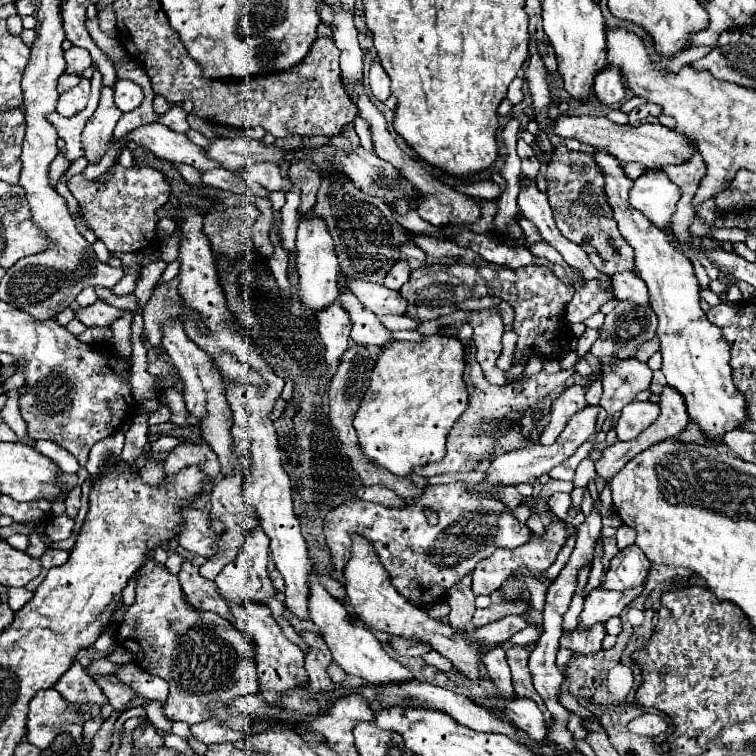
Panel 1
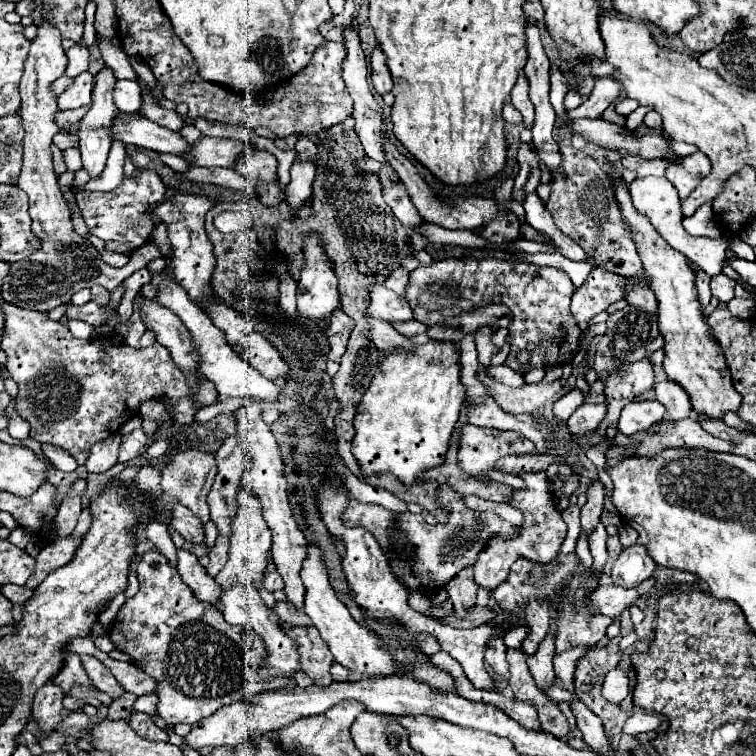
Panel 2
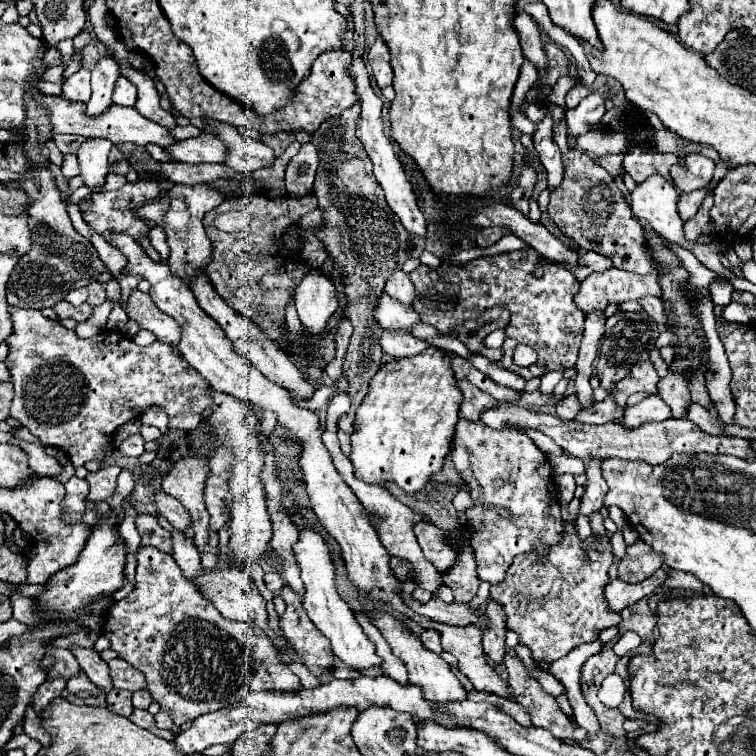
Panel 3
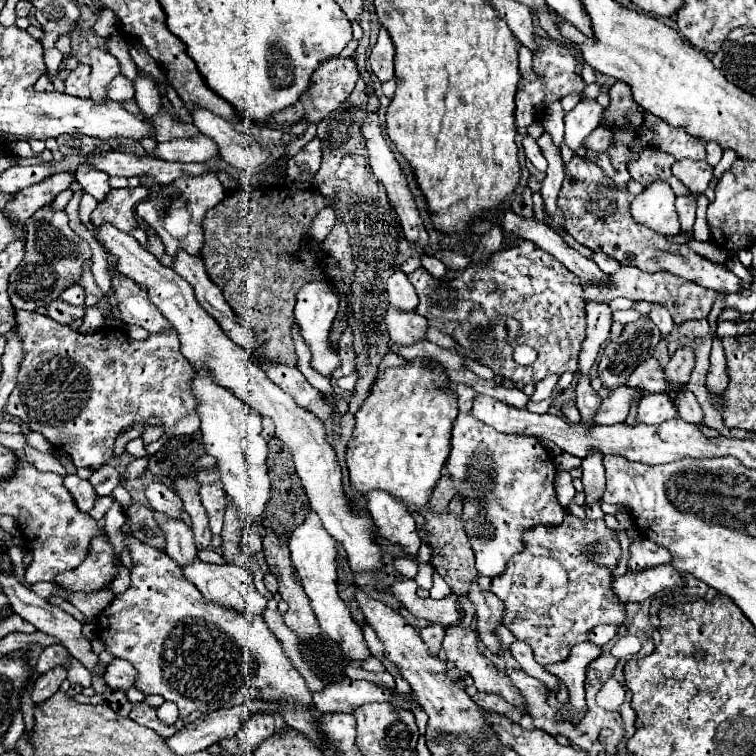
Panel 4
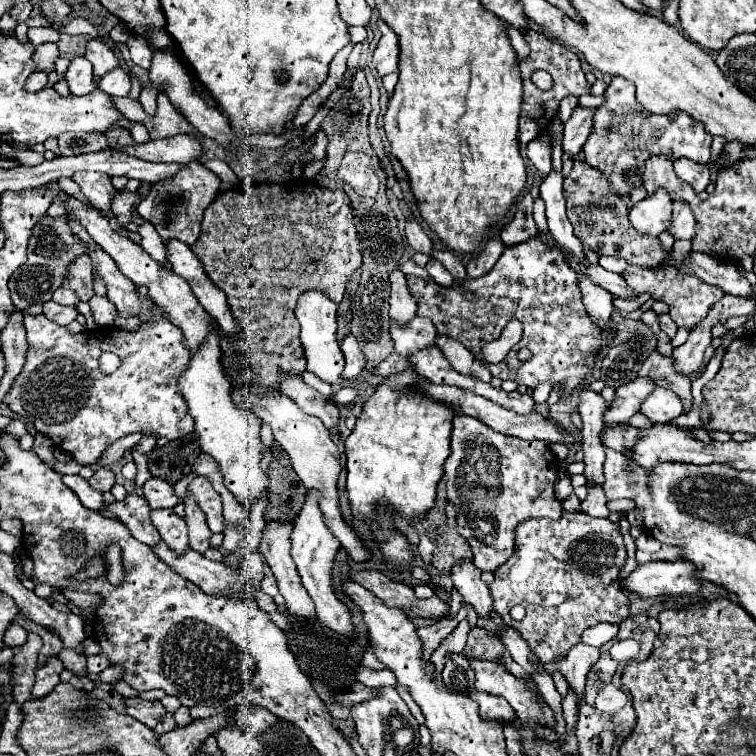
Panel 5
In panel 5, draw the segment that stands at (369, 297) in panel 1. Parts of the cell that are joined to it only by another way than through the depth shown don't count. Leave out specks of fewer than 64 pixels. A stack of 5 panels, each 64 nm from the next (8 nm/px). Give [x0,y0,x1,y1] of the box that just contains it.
[390,316,438,360]

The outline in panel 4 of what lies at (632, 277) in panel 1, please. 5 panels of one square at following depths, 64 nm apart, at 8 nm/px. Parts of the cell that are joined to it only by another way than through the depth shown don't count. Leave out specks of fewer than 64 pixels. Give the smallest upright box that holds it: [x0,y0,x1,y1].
[650,306,674,336]

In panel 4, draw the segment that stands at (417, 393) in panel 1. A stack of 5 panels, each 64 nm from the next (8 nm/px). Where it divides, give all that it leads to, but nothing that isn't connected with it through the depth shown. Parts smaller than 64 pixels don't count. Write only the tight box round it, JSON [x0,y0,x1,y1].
[346,360,458,508]

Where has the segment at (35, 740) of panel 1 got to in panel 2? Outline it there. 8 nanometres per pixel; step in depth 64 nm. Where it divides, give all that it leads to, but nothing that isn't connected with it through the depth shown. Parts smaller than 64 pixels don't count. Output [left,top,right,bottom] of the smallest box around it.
[32,680,64,732]

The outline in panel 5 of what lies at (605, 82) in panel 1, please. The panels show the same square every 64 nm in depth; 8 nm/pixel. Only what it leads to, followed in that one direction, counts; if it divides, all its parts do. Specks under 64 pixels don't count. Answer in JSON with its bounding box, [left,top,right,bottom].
[562,106,594,158]

